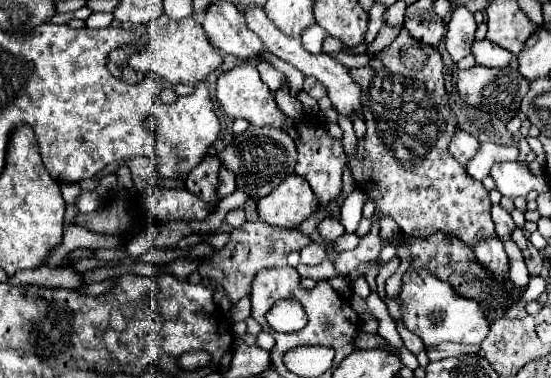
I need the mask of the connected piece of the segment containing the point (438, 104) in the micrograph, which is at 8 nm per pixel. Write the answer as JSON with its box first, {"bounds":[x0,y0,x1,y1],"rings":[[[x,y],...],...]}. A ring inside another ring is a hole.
{"bounds":[348,29,498,247],"rings":[[[402,29],[396,41],[376,53],[368,65],[350,69],[362,91],[366,137],[358,141],[348,167],[358,189],[376,203],[380,217],[390,215],[406,237],[430,237],[440,231],[462,239],[466,247],[476,247],[482,239],[498,235],[490,219],[488,191],[480,181],[470,179],[448,151],[458,123],[448,105],[442,67],[438,49],[422,47]],[[410,49],[422,49],[426,55],[420,69],[410,69]]]}

